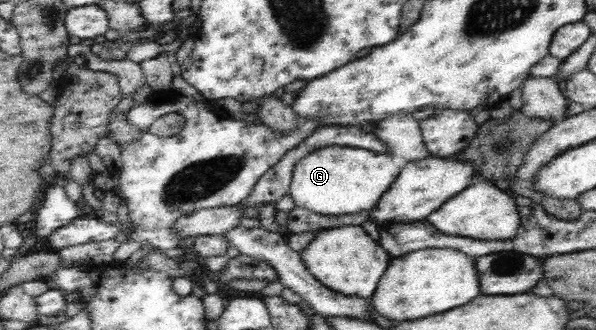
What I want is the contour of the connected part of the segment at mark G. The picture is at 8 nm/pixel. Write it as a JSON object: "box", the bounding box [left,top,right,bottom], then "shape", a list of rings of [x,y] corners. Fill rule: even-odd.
{"box":[290,146,401,216],"shape":[[[325,146],[310,151],[297,160],[291,176],[290,196],[293,198],[296,207],[309,209],[323,216],[345,216],[363,212],[376,206],[384,192],[395,182],[401,166],[393,160],[391,154],[377,154],[366,148],[351,146]]]}

